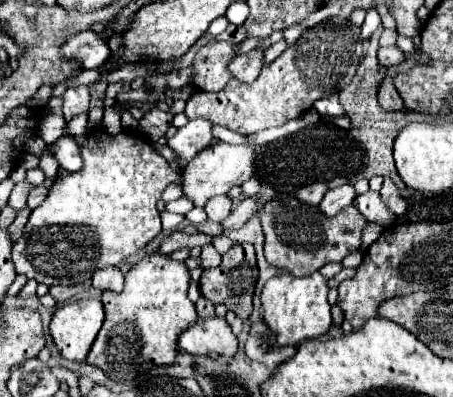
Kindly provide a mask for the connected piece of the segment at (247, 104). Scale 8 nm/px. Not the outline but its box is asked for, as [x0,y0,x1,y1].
[184,18,364,136]

